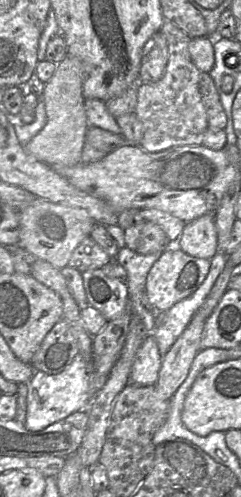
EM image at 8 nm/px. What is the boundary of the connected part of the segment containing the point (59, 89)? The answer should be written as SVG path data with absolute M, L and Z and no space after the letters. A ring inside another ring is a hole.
M66 55L60 61L51 78L45 83L41 98L46 111L44 127L24 146L37 160L47 164L73 166L81 162L81 154L86 141L89 123L85 109L82 86L85 67L77 57Z

